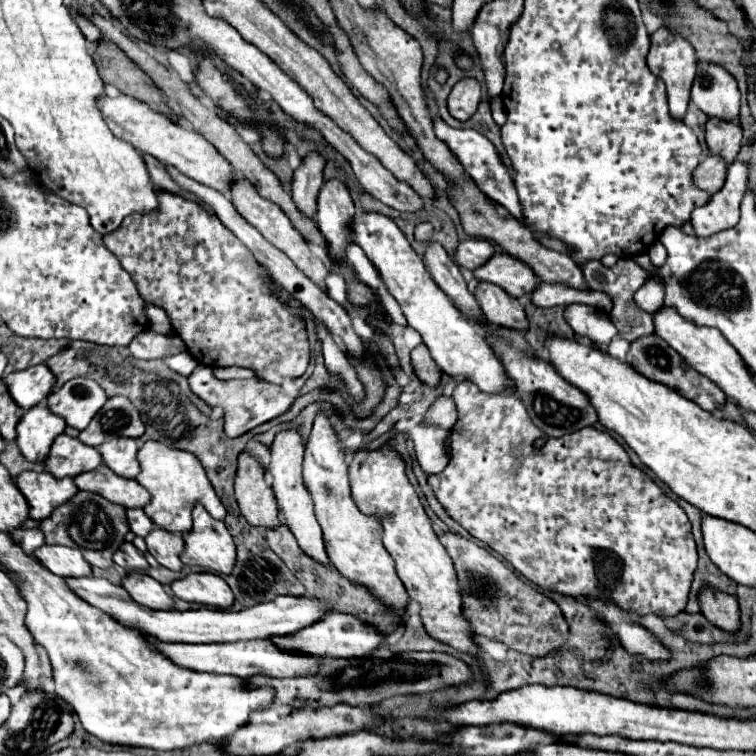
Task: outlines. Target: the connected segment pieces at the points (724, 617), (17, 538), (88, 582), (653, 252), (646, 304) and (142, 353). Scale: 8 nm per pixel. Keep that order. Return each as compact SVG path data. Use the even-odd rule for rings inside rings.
M704 588L700 594L700 610L710 624L726 632L740 630L740 608L738 600L730 594Z
M16 528L10 532L10 536L14 538L14 542L18 542L28 554L32 554L36 548L40 548L44 544L44 534L38 530L38 528L32 528L32 530L22 530L22 528Z
M66 578L66 584L90 606L100 608L102 612L114 616L120 624L128 628L144 630L152 636L156 636L162 642L186 642L186 644L212 644L212 642L236 642L236 640L260 640L260 638L272 638L272 636L284 636L302 628L312 626L316 620L320 620L324 614L328 614L328 608L320 600L312 598L296 598L296 596L276 596L270 602L262 602L258 606L242 608L238 612L230 610L148 610L144 606L138 606L122 586L116 586L104 578Z
M656 242L656 244L650 248L648 256L650 256L650 262L652 262L654 266L662 266L664 260L666 260L666 248L664 248L660 242Z
M650 278L636 294L634 294L634 302L636 306L640 306L644 312L648 314L656 314L662 308L662 300L664 300L664 286L660 282L660 278Z
M146 330L142 334L138 334L132 344L128 346L130 354L134 358L142 358L142 360L160 360L160 358L166 358L166 356L174 356L174 354L180 354L186 350L184 342L178 338L178 336L162 336L162 334L156 334L152 330Z

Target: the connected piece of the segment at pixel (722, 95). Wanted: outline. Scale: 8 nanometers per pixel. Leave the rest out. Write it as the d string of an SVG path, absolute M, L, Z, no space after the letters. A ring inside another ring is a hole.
M704 64L700 66L690 100L708 116L736 120L740 112L740 92L734 76L718 66Z

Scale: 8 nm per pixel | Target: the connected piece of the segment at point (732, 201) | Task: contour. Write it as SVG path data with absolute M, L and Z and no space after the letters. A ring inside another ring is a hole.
M734 160L728 168L726 182L712 200L692 212L692 226L696 236L712 236L726 228L734 228L740 218L740 202L748 184L748 166Z

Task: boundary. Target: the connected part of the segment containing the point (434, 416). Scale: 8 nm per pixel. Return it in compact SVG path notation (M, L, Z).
M440 396L440 398L428 408L424 420L430 422L430 424L436 424L436 426L440 426L440 428L452 430L452 426L454 426L456 420L458 420L458 412L456 412L454 400L452 400L452 398L446 398L446 396Z

